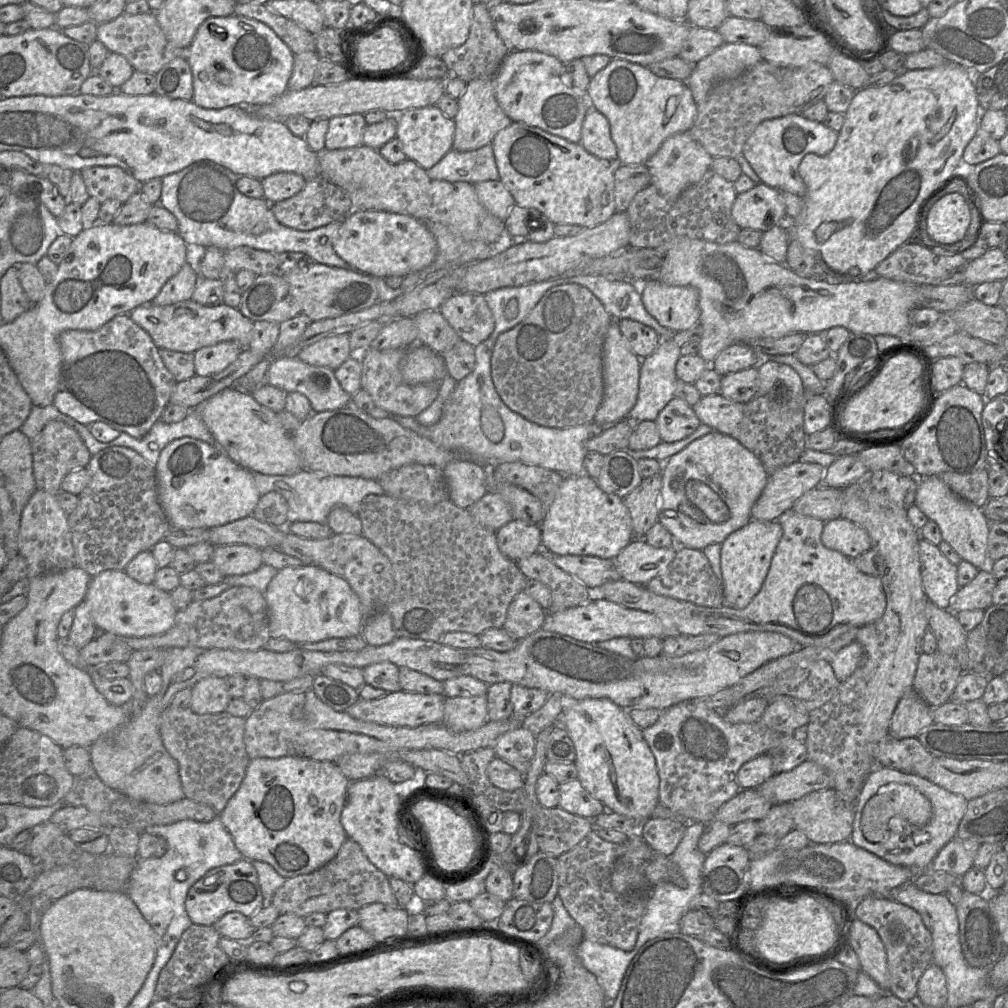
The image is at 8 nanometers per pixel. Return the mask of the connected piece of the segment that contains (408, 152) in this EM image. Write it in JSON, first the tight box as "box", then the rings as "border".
{"box":[393,105,454,170],"border":[[[436,105],[411,108],[393,117],[397,123],[396,137],[401,142],[406,157],[424,170],[432,168],[452,149],[454,120],[447,117]]]}

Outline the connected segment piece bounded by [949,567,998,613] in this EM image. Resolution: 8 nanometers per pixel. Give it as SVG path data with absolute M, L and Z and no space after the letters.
M988 567L980 569L971 582L960 587L951 597L949 610L958 613L963 610L987 609L992 605L997 581Z

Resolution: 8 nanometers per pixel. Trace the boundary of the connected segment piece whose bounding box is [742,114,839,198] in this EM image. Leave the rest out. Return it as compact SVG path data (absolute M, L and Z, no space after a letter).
M789 114L761 122L745 142L742 155L761 183L802 198L806 185L798 172L801 160L810 153L818 156L828 154L836 144L838 133L821 122L806 119L802 114Z

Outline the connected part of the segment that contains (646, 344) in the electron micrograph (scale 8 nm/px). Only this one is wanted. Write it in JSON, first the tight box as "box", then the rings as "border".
{"box":[615,319,661,358],"border":[[[631,319],[615,320],[632,351],[640,358],[649,356],[661,342],[651,327]]]}

